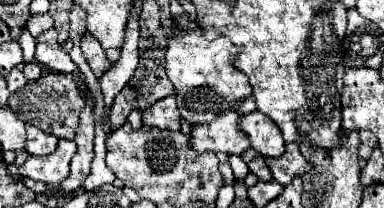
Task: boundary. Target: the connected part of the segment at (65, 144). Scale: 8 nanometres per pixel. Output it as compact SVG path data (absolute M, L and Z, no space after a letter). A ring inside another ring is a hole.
M60 139L54 153L50 153L46 157L28 155L28 159L16 167L18 167L20 177L30 177L34 181L46 183L48 187L54 187L62 179L68 177L70 161L72 161L74 153L76 153L76 143L70 139Z

